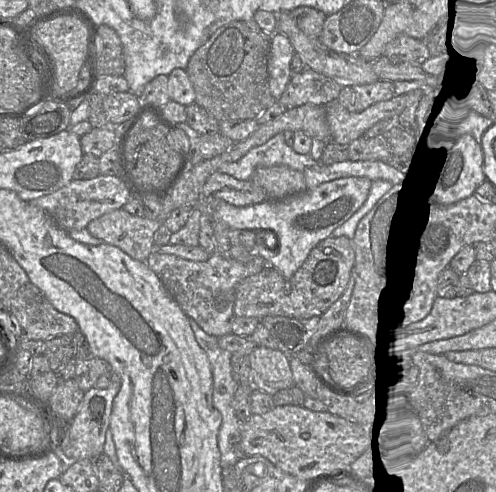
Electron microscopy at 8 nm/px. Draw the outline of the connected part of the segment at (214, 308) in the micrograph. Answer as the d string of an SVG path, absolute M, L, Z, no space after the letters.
M153 251L146 260L147 266L158 276L184 313L194 319L207 334L216 337L232 333L231 319L234 316L237 284L260 272L266 267L266 263L261 256L256 256L247 263L240 263L217 252L211 253L208 260L203 262L158 251Z

